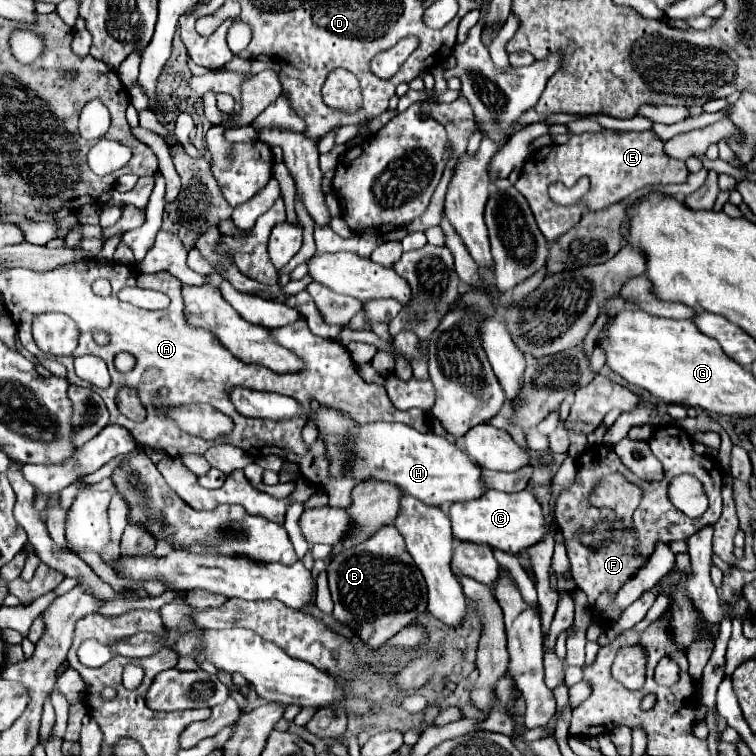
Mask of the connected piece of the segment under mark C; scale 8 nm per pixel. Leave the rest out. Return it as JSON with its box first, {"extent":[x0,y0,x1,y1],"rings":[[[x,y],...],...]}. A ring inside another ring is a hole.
{"extent":[450,489,552,555],"rings":[[[488,489],[480,499],[450,505],[450,521],[452,521],[454,539],[484,543],[512,555],[526,551],[528,547],[544,541],[544,537],[552,529],[552,525],[544,519],[538,499],[530,491],[504,493],[504,491]]]}

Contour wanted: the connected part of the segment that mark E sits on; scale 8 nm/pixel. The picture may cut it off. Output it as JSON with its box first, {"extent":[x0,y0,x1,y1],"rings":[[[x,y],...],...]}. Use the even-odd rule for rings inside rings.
{"extent":[516,129,688,243],"rings":[[[604,129],[602,133],[582,133],[570,135],[568,143],[564,145],[548,145],[536,149],[528,155],[520,177],[516,181],[516,189],[528,199],[530,209],[536,217],[536,223],[546,237],[548,243],[556,241],[560,235],[570,231],[586,213],[602,211],[634,191],[648,187],[648,185],[666,185],[666,183],[684,183],[688,177],[688,169],[684,161],[676,161],[664,155],[664,141],[660,141],[652,131],[610,131]],[[580,177],[590,179],[588,193],[574,205],[562,207],[556,205],[548,197],[548,187],[556,181],[564,185],[574,185]]]}

